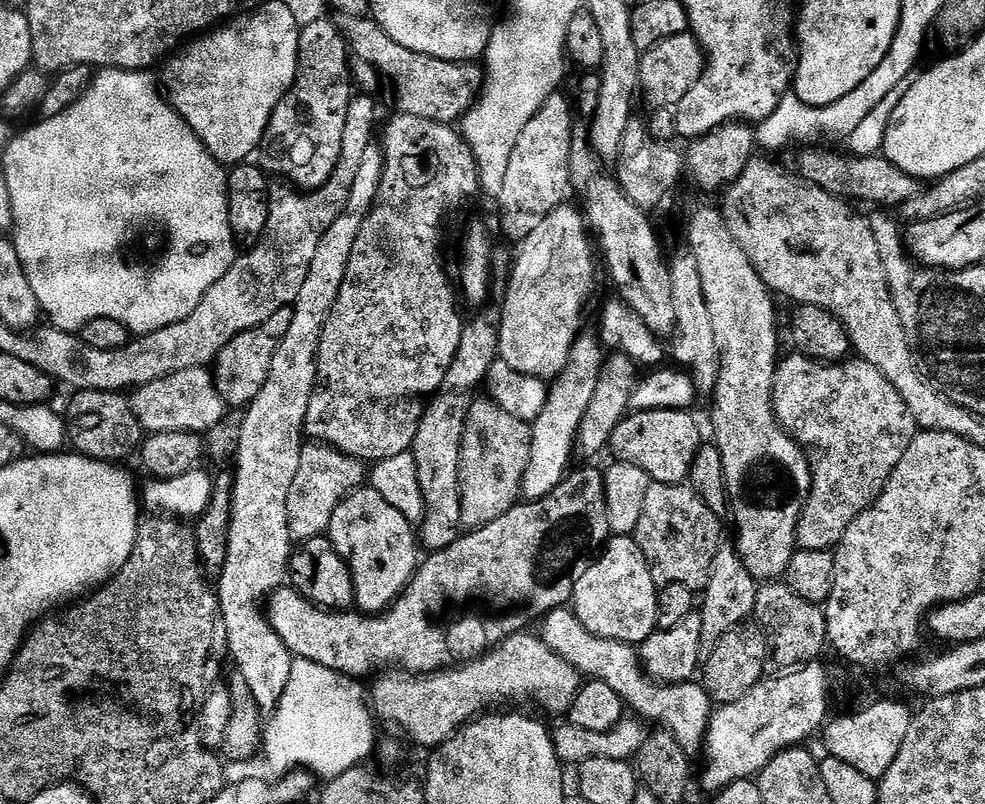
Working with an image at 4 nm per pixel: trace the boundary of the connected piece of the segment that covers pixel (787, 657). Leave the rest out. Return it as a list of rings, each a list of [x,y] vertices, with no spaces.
[[[764,582],[757,588],[760,589],[754,592],[754,620],[763,628],[764,635],[768,638],[771,663],[777,664],[780,667],[777,669],[780,670],[791,670],[813,663],[819,657],[816,655],[828,644],[828,631],[826,630],[823,607],[819,604],[806,602],[806,598],[794,594],[794,590],[784,582]]]

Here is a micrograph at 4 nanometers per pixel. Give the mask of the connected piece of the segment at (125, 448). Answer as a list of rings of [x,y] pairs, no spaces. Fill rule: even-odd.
[[[102,390],[76,392],[66,411],[66,436],[71,447],[82,456],[109,462],[124,462],[128,455],[139,449],[146,433],[134,414],[132,401],[127,395]]]

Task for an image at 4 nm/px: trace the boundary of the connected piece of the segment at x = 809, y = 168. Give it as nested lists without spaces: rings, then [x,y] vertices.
[[[841,152],[806,153],[804,169],[802,169],[804,179],[817,184],[819,188],[825,188],[828,192],[835,192],[849,201],[865,200],[866,203],[876,204],[872,206],[879,206],[884,210],[899,209],[901,204],[905,204],[907,200],[922,191],[921,181],[906,174],[906,170],[898,170],[898,166],[894,166],[894,162],[890,162],[882,154],[853,156]]]

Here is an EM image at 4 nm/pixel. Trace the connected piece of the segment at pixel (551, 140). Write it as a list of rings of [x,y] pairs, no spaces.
[[[563,94],[546,98],[542,110],[526,122],[526,130],[518,134],[514,154],[510,154],[510,166],[502,182],[498,197],[500,203],[500,224],[513,242],[526,239],[554,210],[565,207],[567,196],[572,192],[570,176],[570,150],[572,149],[572,116],[574,104]]]

